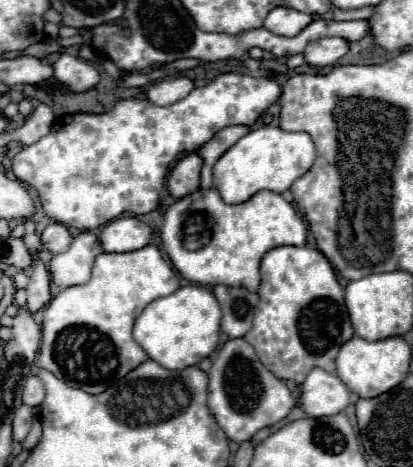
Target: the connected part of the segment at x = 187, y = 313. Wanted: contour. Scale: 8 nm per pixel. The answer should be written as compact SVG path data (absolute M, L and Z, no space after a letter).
M186 285L172 295L152 301L134 323L134 339L150 359L166 369L186 369L212 355L220 339L220 305L214 293L202 285Z

